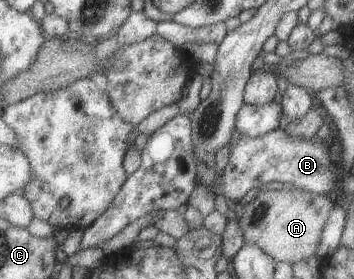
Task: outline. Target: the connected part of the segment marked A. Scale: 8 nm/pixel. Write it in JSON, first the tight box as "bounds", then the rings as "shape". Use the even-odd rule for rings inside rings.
{"bounds":[239,188,337,263],"shape":[[[299,188],[261,191],[242,207],[239,223],[247,243],[260,245],[277,262],[295,263],[317,255],[325,225],[337,204],[332,196]]]}

